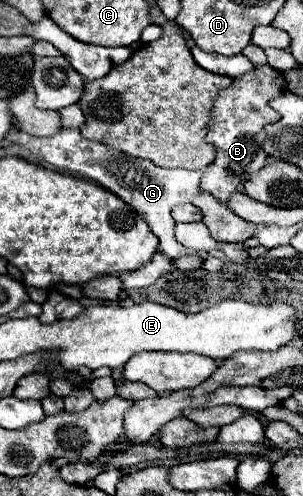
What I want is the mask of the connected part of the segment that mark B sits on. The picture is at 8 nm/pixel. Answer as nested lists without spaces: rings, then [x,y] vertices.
[[[269,65],[263,69],[253,69],[251,73],[235,79],[231,87],[219,93],[213,105],[213,119],[207,133],[207,141],[217,147],[217,157],[205,169],[201,189],[219,199],[221,203],[229,201],[229,197],[237,193],[243,183],[265,165],[267,155],[261,147],[263,125],[269,125],[269,121],[279,119],[279,113],[269,107],[271,97],[277,97],[277,93],[283,93],[283,79],[281,73]]]

